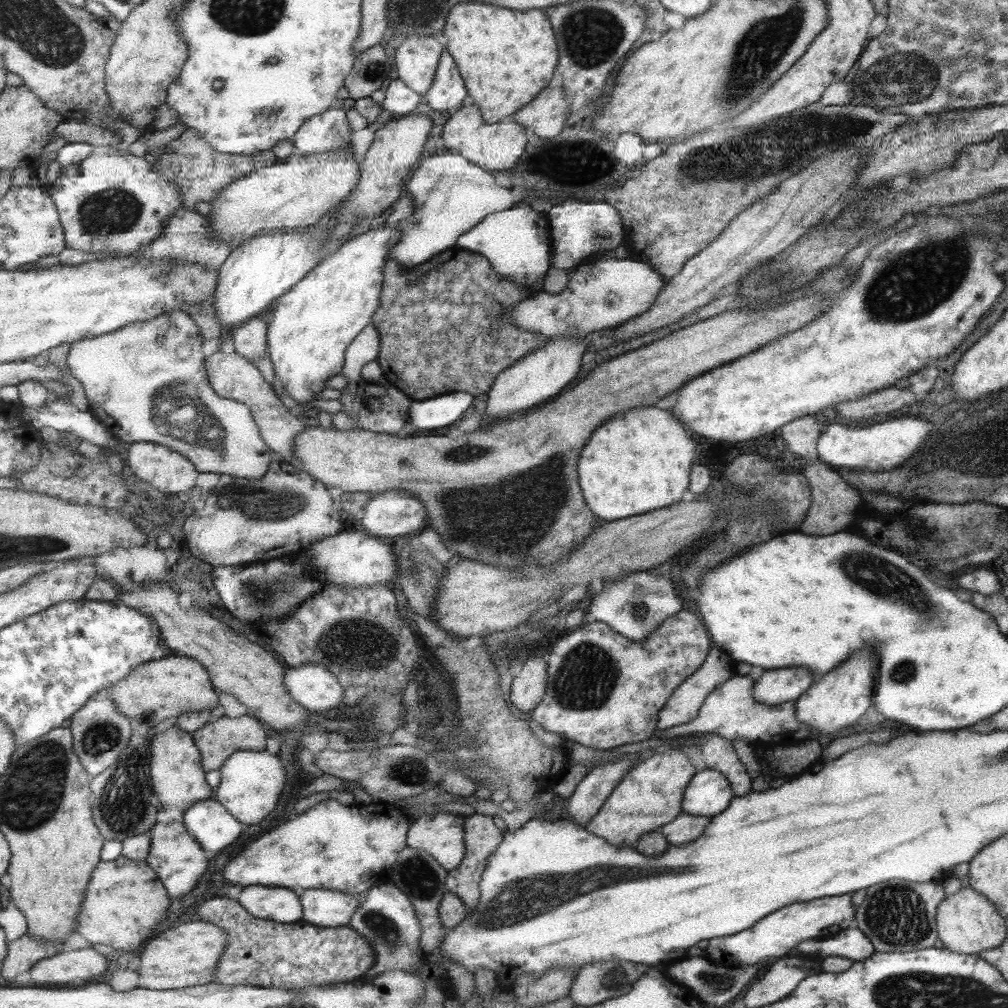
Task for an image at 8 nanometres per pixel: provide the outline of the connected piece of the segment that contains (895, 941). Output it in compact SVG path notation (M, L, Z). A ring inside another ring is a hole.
M891 880L881 884L868 886L864 889L864 899L856 908L855 927L857 927L872 944L877 952L900 953L911 952L929 948L937 940L939 934L936 930L936 910L940 902L947 896L941 882L909 882L902 880Z

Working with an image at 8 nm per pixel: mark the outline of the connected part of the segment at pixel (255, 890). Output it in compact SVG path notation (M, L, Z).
M281 886L243 887L237 902L255 918L285 924L302 921L299 895Z

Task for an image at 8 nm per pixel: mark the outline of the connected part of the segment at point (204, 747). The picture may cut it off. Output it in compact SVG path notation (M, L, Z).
M239 716L239 718L219 718L213 723L205 723L192 734L192 738L193 743L196 743L196 747L199 748L204 773L207 773L211 770L219 771L229 756L238 751L265 751L267 734L255 718Z

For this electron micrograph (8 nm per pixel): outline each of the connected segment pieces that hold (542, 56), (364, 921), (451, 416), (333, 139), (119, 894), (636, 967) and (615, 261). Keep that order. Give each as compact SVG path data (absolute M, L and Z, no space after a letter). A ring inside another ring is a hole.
M461 2L449 9L447 20L441 29L446 40L444 50L457 65L464 80L466 95L473 98L473 104L478 106L485 123L493 124L510 119L513 113L527 105L551 80L559 46L555 44L555 36L549 26L551 22L547 22L543 14L542 9L518 11L482 2Z
M383 883L368 889L365 900L352 914L348 927L368 939L375 954L371 968L367 969L360 982L370 981L374 974L386 970L404 970L409 974L421 972L425 961L421 950L421 926L409 896L403 894L395 885Z
M465 392L441 394L423 401L412 401L408 408L408 420L415 428L433 430L443 428L465 415L473 400Z
M339 104L308 118L290 141L299 154L319 154L351 145L351 129Z
M121 855L113 862L101 861L88 886L76 932L93 944L111 944L117 950L135 950L141 946L155 926L167 916L169 898L164 885L145 859L134 861Z
M624 960L583 965L577 970L567 997L575 1005L593 1006L623 996L649 968L651 966Z
M608 252L593 253L569 269L567 284L559 294L544 291L516 304L505 322L521 332L534 332L543 336L587 334L611 329L623 324L629 317L646 311L665 280L651 270L649 264L636 262L629 257L615 258Z

